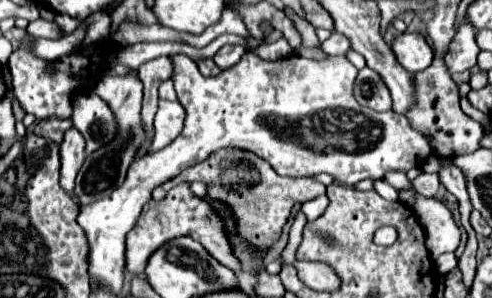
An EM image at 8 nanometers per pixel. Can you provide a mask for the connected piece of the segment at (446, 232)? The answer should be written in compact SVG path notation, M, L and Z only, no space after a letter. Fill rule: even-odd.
M414 193L414 207L412 207L420 219L420 225L426 231L426 247L436 259L442 253L456 251L460 245L460 229L452 219L452 213L434 197L424 197L420 193Z

